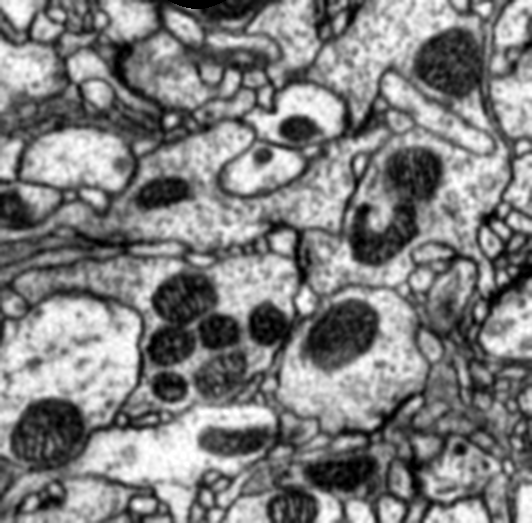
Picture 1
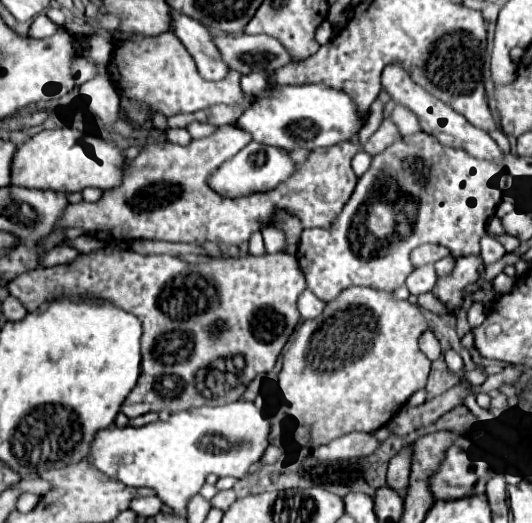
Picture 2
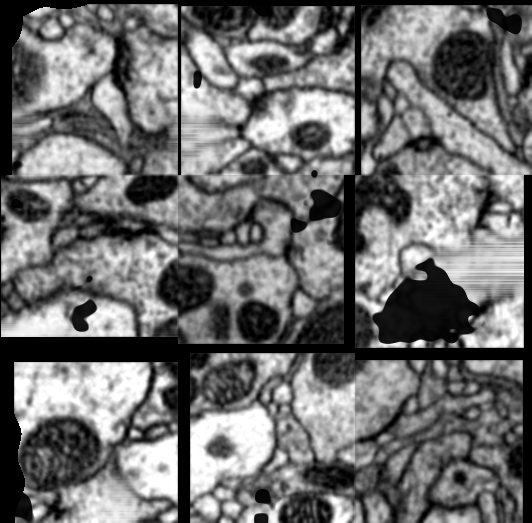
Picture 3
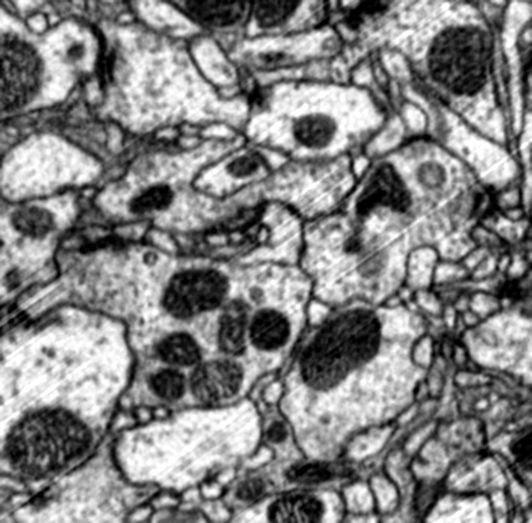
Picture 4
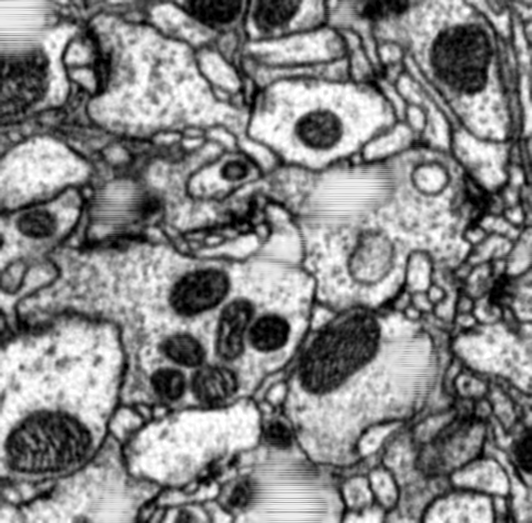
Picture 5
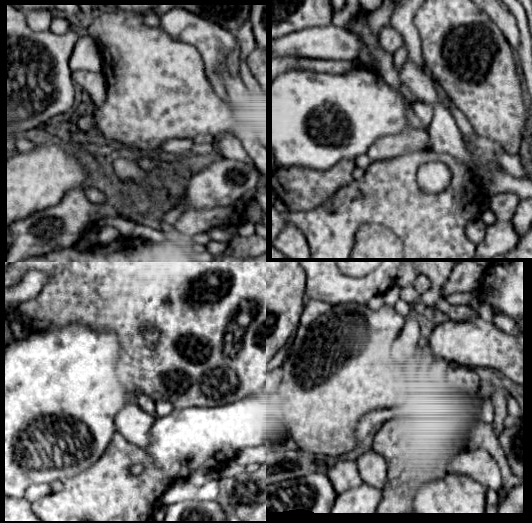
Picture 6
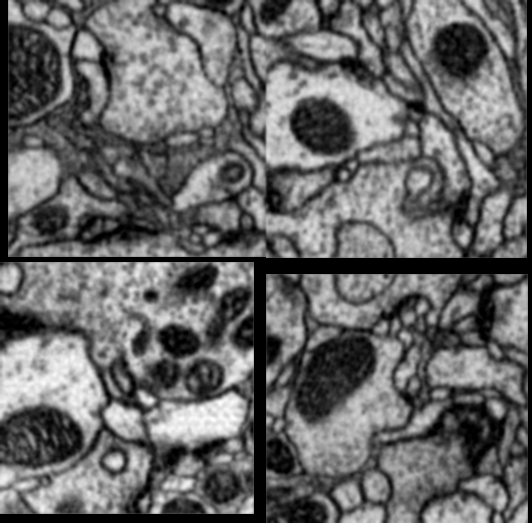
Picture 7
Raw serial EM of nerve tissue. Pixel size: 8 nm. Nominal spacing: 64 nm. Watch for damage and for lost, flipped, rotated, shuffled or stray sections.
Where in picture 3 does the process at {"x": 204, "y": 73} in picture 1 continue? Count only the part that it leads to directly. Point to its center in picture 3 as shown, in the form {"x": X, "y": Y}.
{"x": 210, "y": 58}

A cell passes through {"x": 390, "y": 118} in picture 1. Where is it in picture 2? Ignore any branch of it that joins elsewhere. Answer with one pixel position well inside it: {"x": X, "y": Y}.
{"x": 407, "y": 123}

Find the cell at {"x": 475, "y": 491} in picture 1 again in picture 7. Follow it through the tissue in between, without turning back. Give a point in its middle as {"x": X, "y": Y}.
{"x": 489, "y": 489}

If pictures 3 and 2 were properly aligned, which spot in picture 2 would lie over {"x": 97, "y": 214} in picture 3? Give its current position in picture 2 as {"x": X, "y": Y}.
{"x": 97, "y": 227}

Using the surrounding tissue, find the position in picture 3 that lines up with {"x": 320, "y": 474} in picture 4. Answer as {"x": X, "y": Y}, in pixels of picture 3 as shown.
{"x": 332, "y": 477}

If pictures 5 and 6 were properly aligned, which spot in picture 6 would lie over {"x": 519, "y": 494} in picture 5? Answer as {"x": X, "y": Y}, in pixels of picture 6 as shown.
{"x": 510, "y": 483}

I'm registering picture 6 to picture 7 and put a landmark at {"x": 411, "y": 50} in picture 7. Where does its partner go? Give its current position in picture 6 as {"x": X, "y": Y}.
{"x": 422, "y": 50}

